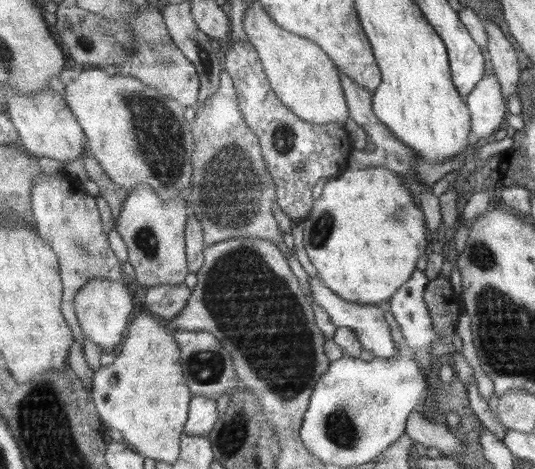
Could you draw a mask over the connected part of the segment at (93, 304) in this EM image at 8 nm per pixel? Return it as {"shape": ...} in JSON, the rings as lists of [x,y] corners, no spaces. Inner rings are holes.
{"shape":[[[93,278],[79,291],[76,299],[76,310],[81,327],[87,338],[97,343],[102,350],[113,352],[117,345],[123,343],[125,331],[129,330],[133,313],[135,313],[133,294],[125,282],[107,278]]]}

